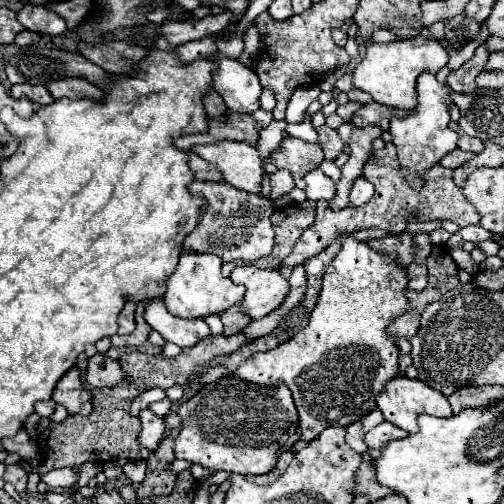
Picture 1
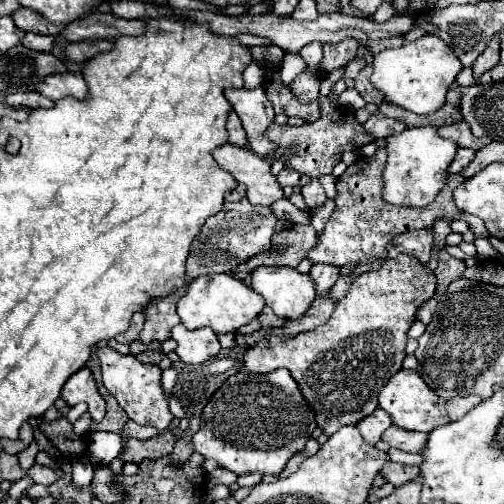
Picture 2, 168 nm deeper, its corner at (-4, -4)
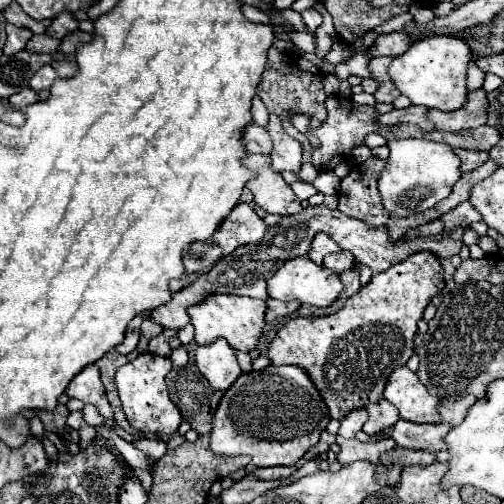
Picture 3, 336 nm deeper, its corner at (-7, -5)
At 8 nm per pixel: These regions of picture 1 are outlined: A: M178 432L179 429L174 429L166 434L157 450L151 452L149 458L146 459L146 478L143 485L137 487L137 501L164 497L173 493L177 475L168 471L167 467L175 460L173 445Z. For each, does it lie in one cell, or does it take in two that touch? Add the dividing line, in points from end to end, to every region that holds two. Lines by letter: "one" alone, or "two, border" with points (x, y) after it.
A: one

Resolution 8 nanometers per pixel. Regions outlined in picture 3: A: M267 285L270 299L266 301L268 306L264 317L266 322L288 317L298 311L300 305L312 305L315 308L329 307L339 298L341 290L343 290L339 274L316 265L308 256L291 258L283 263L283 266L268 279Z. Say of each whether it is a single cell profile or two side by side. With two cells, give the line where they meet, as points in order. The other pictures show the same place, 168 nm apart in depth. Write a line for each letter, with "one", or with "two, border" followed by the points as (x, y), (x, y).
A: two, border (270, 299), (274, 298), (284, 302), (296, 300), (300, 304)

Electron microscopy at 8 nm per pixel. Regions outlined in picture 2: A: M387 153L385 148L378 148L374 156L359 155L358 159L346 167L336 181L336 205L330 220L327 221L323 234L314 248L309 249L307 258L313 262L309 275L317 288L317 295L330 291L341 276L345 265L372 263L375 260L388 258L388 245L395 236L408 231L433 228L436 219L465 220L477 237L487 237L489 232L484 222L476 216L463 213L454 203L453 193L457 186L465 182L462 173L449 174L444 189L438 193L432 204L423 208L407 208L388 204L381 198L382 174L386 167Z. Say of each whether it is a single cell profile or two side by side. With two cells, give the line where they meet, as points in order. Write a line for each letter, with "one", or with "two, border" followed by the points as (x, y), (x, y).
A: two, border (313, 264), (318, 262), (335, 263), (342, 267)

